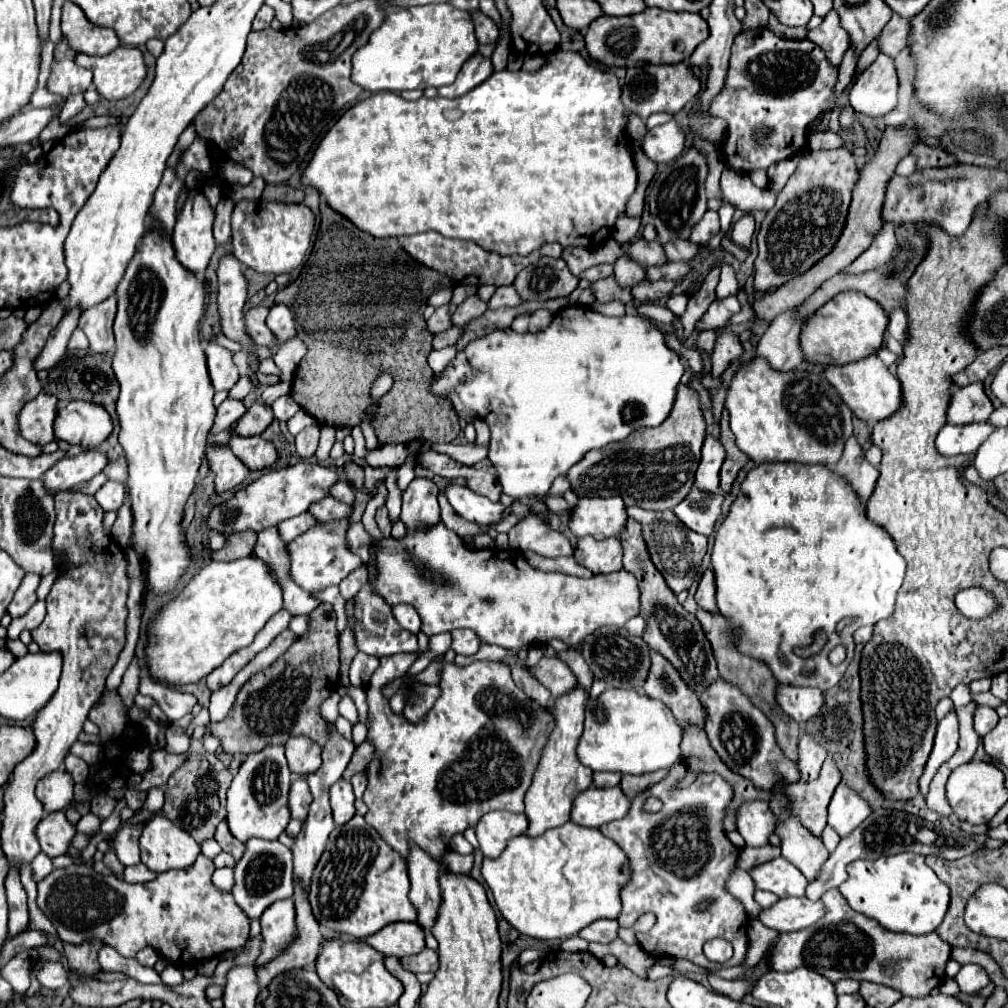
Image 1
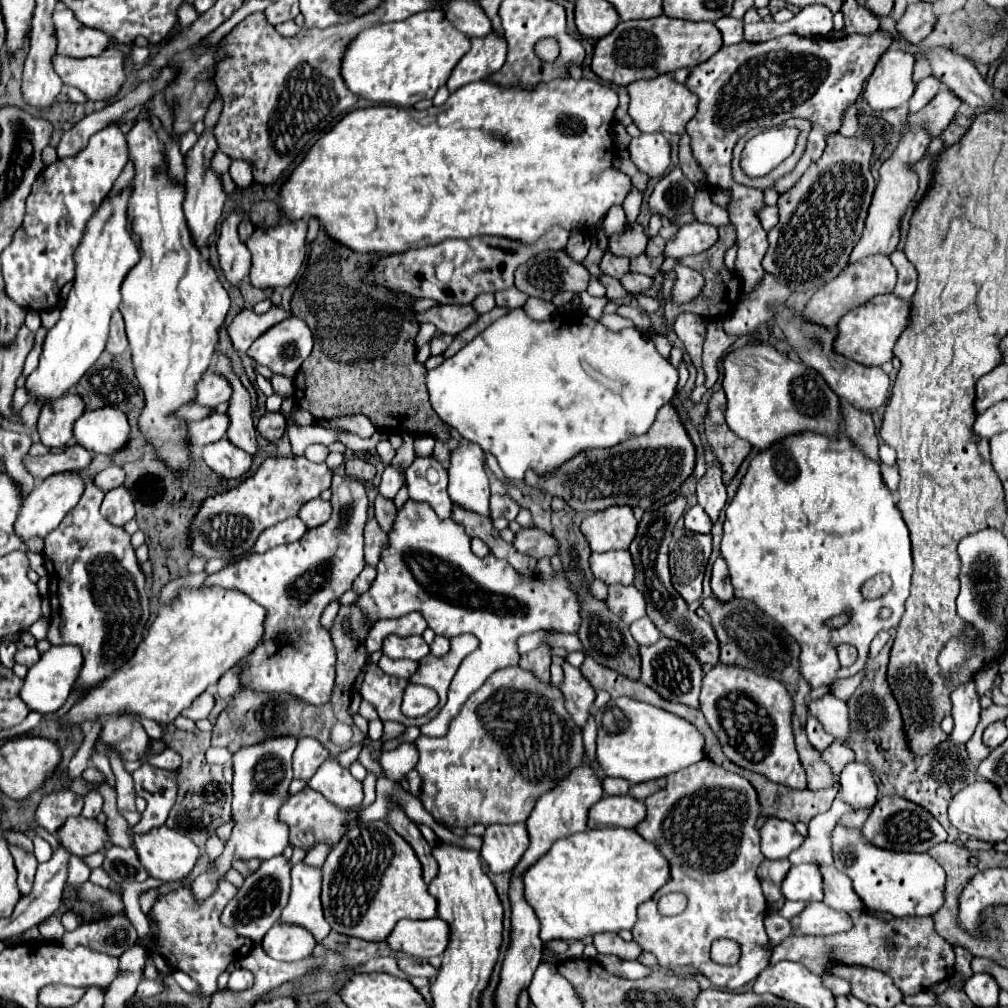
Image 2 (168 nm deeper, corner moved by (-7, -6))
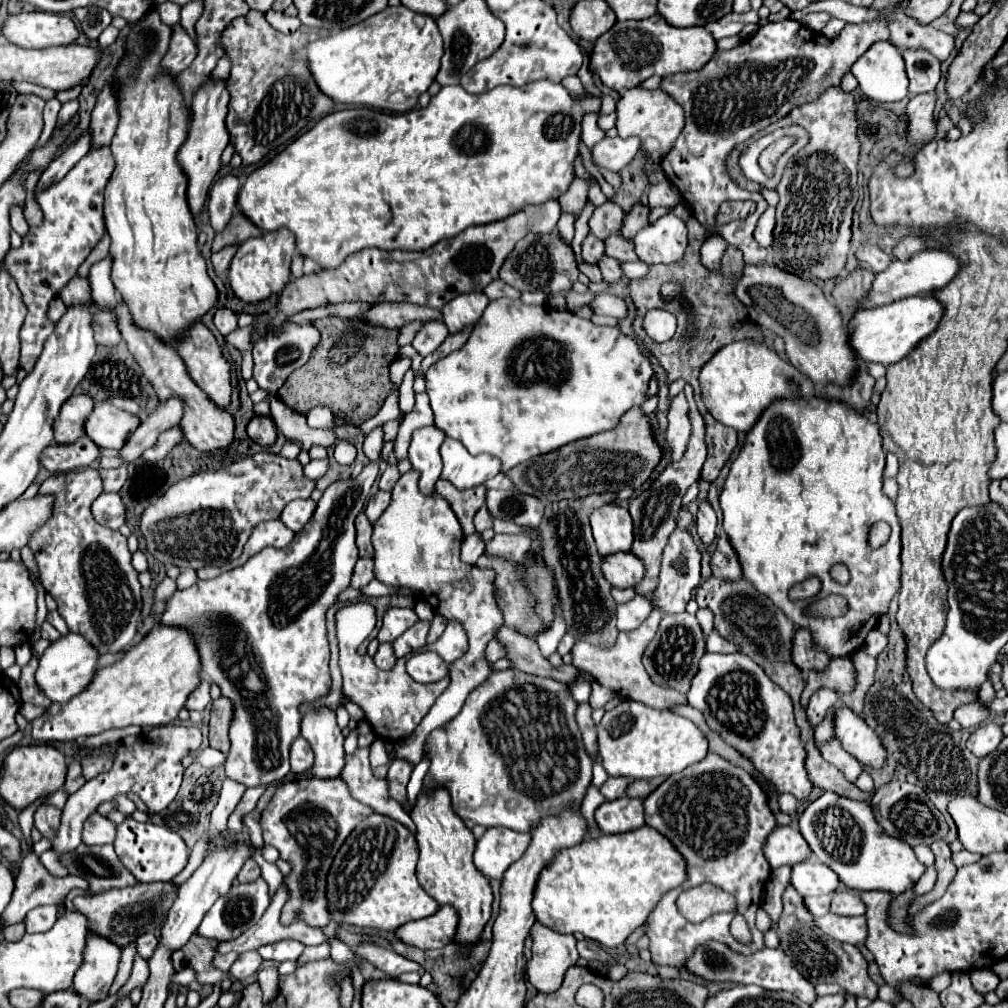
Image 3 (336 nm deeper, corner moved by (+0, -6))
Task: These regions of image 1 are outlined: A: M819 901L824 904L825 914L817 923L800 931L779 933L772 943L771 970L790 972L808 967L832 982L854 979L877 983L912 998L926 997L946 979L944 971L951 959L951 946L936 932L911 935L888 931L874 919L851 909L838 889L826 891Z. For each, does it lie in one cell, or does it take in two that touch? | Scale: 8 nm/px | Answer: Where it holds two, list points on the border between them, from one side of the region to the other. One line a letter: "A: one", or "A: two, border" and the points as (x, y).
A: one

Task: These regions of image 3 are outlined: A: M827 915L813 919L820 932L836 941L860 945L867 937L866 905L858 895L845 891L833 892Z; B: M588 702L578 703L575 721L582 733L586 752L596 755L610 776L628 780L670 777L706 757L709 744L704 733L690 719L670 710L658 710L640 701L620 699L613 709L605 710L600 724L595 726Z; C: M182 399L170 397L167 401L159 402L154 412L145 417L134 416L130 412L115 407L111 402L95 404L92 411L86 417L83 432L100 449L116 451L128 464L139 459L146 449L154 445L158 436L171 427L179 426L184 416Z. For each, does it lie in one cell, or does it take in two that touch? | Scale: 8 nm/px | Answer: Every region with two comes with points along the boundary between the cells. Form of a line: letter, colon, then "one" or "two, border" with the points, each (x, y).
A: two, border (829, 912), (840, 915), (864, 916)
B: two, border (597, 726), (596, 740), (596, 754)
C: two, border (142, 417), (129, 435), (117, 452)

